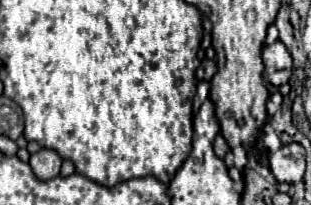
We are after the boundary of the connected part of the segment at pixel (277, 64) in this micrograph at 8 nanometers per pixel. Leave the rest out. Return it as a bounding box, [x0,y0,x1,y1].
[263,41,293,87]

